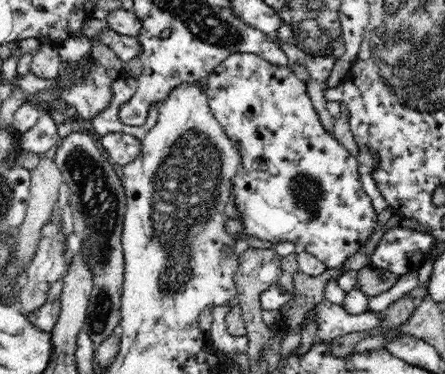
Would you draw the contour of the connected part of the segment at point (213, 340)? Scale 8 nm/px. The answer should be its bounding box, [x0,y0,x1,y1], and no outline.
[208,305,248,356]

